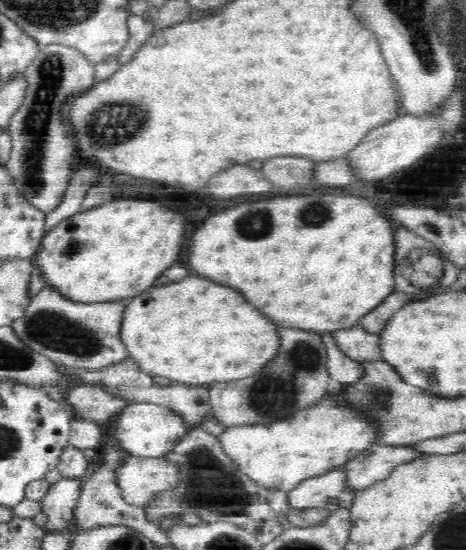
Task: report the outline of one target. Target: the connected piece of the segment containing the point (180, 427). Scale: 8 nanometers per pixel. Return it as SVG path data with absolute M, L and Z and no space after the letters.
M149 402L127 403L116 419L117 430L116 440L122 449L132 456L139 457L160 457L174 451L174 448L181 444L181 441L188 435L188 423L178 412L163 404Z

